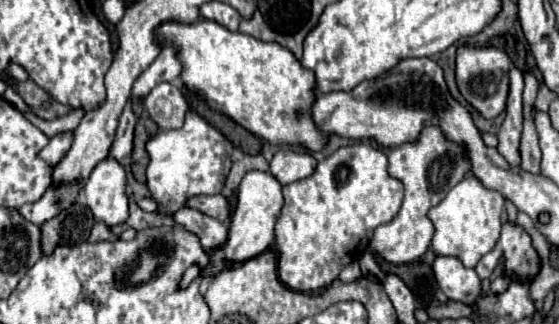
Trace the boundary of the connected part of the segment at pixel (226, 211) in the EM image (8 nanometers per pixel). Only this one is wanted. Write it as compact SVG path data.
M218 194L218 196L198 196L198 198L190 198L190 202L186 202L186 208L196 208L206 216L212 216L220 222L228 220L230 216L230 208L228 208L228 200L226 196Z

